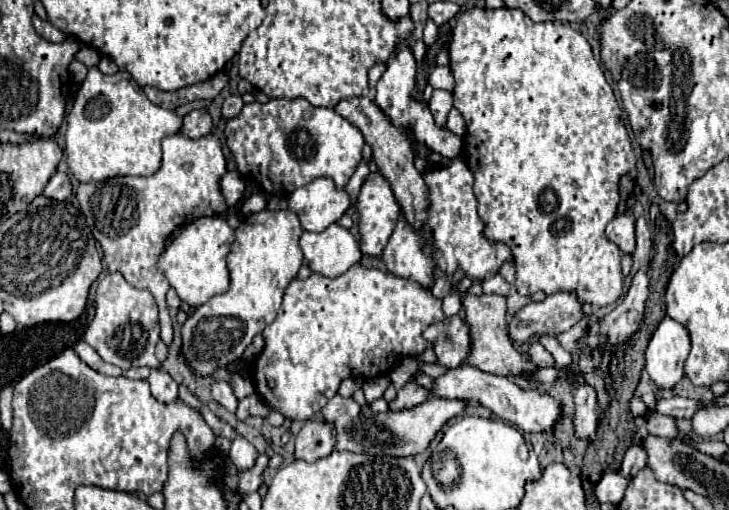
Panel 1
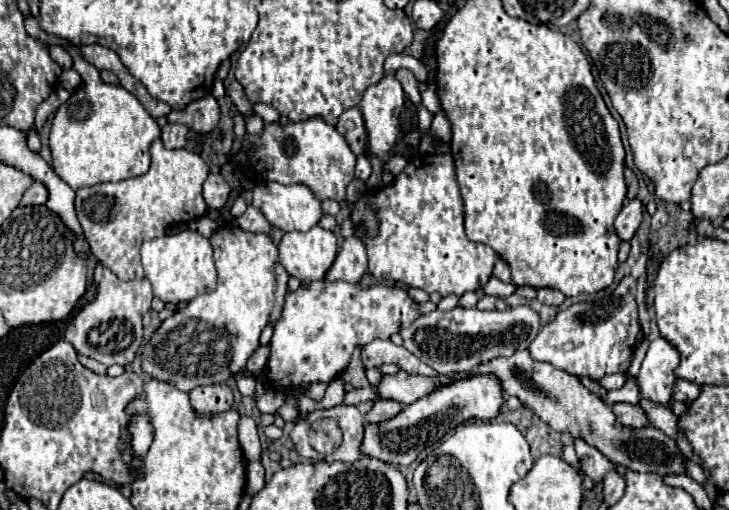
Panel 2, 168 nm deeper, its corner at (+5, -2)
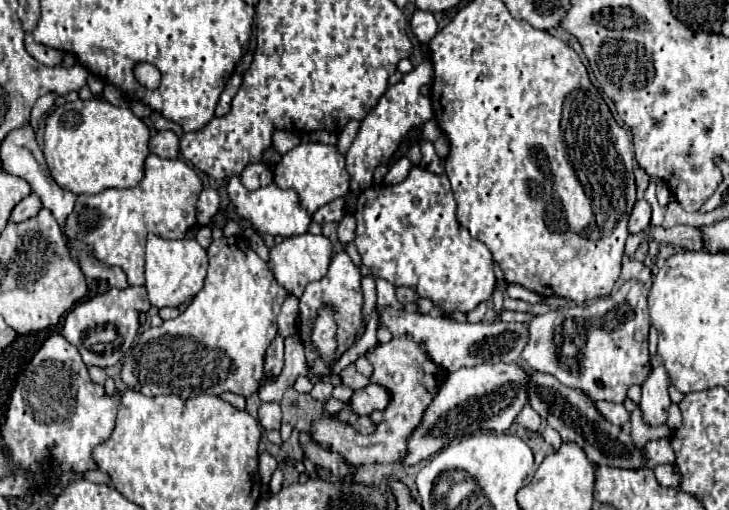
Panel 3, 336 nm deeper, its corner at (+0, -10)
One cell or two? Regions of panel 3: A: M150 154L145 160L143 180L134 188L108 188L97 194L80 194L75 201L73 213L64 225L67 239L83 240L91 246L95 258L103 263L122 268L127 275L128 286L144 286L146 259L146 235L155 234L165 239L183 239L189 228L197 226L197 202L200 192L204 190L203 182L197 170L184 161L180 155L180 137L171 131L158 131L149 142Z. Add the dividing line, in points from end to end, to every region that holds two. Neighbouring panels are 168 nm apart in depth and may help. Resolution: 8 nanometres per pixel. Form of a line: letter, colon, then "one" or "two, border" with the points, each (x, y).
A: two, border (150, 153), (153, 152), (166, 158), (180, 156)

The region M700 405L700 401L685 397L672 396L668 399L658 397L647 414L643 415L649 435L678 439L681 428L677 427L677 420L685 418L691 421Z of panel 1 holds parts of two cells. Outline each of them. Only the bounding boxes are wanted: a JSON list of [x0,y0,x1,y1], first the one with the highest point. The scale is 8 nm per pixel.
[[647,396,700,421],[643,414,681,439]]

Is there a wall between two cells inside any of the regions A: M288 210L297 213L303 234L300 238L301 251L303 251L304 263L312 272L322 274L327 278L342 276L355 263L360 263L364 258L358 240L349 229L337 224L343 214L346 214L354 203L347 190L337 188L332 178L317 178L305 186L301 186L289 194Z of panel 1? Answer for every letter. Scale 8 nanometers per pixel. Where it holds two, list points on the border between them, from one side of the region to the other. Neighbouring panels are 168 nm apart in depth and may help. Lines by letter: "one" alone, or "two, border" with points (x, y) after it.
A: two, border (336, 223), (331, 223), (322, 231), (304, 231)

